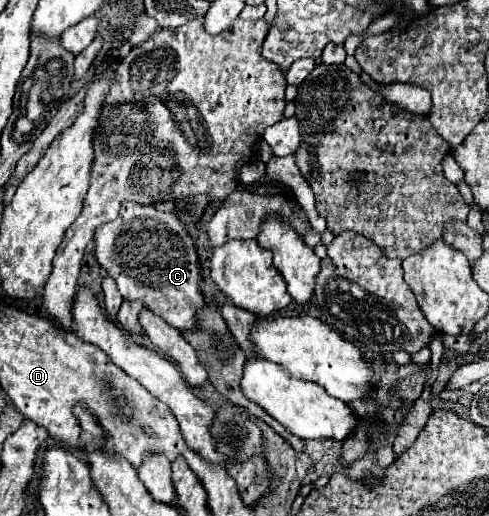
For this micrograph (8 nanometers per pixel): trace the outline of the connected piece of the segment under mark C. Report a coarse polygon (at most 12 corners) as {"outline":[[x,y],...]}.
{"outline":[[123,204],[95,258],[125,300],[177,330],[205,306],[175,214]]}

